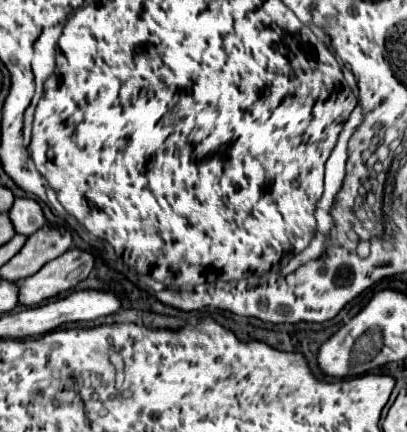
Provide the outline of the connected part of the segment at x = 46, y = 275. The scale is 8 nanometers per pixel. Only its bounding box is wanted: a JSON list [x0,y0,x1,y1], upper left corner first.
[18,248,94,306]

